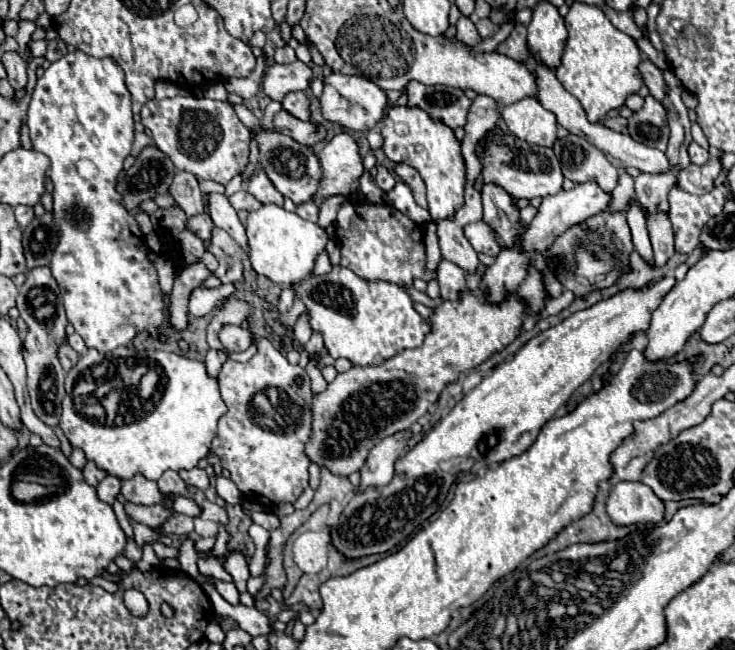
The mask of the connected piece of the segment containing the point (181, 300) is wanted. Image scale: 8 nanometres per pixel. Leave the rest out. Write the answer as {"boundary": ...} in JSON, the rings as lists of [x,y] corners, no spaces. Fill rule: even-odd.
{"boundary":[[[203,263],[179,267],[177,277],[175,277],[175,285],[173,285],[173,291],[171,291],[171,305],[169,305],[169,313],[171,313],[169,319],[171,319],[171,325],[175,329],[187,327],[187,299],[189,299],[189,293],[195,287],[199,287],[201,281],[209,275],[211,275],[211,271]]]}

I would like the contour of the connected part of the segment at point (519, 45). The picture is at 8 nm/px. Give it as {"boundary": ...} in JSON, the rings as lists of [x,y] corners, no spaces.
{"boundary":[[[517,25],[511,31],[511,35],[507,37],[507,41],[503,41],[497,47],[497,51],[503,53],[503,55],[507,55],[507,57],[511,57],[511,59],[515,59],[515,61],[525,63],[527,61],[527,41],[525,41],[525,37],[527,37],[525,25]]]}

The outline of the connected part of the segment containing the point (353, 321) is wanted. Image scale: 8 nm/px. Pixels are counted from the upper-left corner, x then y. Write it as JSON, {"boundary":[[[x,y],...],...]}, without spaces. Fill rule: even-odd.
{"boundary":[[[333,267],[331,273],[315,277],[311,275],[303,283],[295,287],[299,297],[303,299],[307,311],[311,313],[311,327],[313,331],[321,331],[325,337],[325,347],[333,359],[337,357],[347,357],[351,359],[353,365],[375,365],[381,363],[395,353],[409,349],[409,347],[419,347],[425,339],[425,333],[429,331],[429,325],[425,319],[413,309],[413,299],[399,287],[387,281],[379,283],[369,283],[365,279],[359,279],[351,269],[343,267]]]}

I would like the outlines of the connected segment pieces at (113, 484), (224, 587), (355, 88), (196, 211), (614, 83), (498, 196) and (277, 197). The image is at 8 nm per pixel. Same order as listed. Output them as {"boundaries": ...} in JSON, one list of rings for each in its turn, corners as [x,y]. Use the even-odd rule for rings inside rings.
{"boundaries":[[[[107,475],[107,477],[97,485],[97,495],[99,495],[99,499],[101,499],[103,503],[107,503],[107,505],[113,505],[119,493],[121,493],[121,481],[119,481],[117,477]]],[[[213,581],[213,583],[225,601],[229,601],[231,605],[239,605],[239,591],[233,583],[223,583],[223,581]]],[[[331,73],[325,79],[325,89],[319,97],[319,103],[321,103],[321,113],[327,121],[339,123],[341,127],[351,129],[351,131],[369,131],[383,119],[383,111],[387,107],[387,97],[371,79]]],[[[185,171],[177,173],[169,187],[169,195],[175,199],[175,205],[185,211],[187,217],[201,215],[205,211],[203,195],[197,185],[197,177],[191,173],[185,173]]],[[[575,1],[565,15],[565,25],[569,37],[555,75],[559,83],[579,99],[587,113],[587,119],[591,119],[591,123],[599,123],[609,111],[623,107],[625,99],[631,93],[637,93],[643,85],[641,73],[637,71],[643,55],[635,39],[613,27],[603,11],[595,5]]],[[[485,185],[481,197],[483,221],[493,227],[501,247],[511,247],[523,231],[523,227],[519,227],[519,209],[513,205],[515,199],[497,185]]],[[[259,169],[251,175],[251,179],[247,181],[247,191],[253,197],[257,197],[261,203],[275,203],[279,207],[283,205],[283,195],[275,189],[271,179],[267,179],[267,173],[263,169]]]]}

